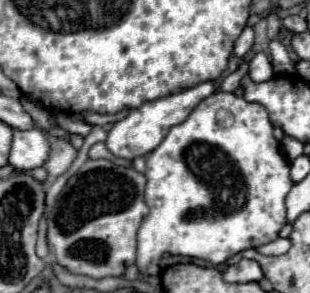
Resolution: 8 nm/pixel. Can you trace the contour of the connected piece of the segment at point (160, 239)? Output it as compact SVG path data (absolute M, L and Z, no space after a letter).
M216 90L212 96L204 98L192 112L190 116L182 122L182 124L176 124L170 128L168 136L162 140L162 144L150 152L146 156L146 178L148 178L148 184L146 184L146 194L144 194L144 200L150 208L148 216L144 218L140 230L138 230L138 256L136 256L136 266L140 270L140 274L158 274L158 262L164 254L178 254L178 256L190 256L190 258L200 258L200 260L206 260L214 266L226 262L228 258L232 258L234 254L242 252L242 250L248 250L248 248L256 248L256 246L262 246L262 244L268 244L272 240L278 238L278 232L282 230L284 222L286 222L286 206L284 206L284 198L286 194L290 192L292 188L292 180L290 180L290 166L280 150L280 144L278 140L272 136L272 124L268 120L268 112L262 104L250 104L246 102L242 96L236 96L232 92L220 92Z

